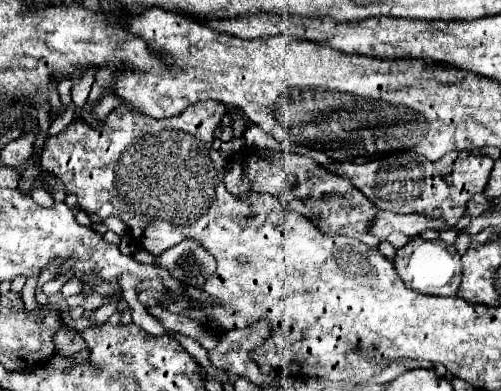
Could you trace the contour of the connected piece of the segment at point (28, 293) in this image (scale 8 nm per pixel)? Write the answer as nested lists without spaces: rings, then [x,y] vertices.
[[[27,278],[25,286],[23,286],[23,294],[21,294],[21,296],[23,296],[25,306],[27,306],[27,308],[33,308],[33,310],[37,308],[37,306],[35,306],[35,304],[37,304],[37,302],[35,302],[35,290],[37,290],[37,278]]]

